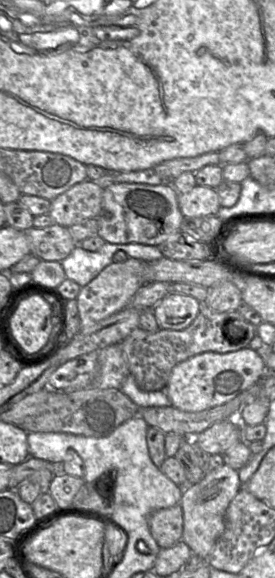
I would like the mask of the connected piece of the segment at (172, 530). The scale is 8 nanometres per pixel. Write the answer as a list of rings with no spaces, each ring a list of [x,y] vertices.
[[[181,505],[152,512],[148,517],[148,525],[159,547],[171,548],[182,540],[183,510]]]

